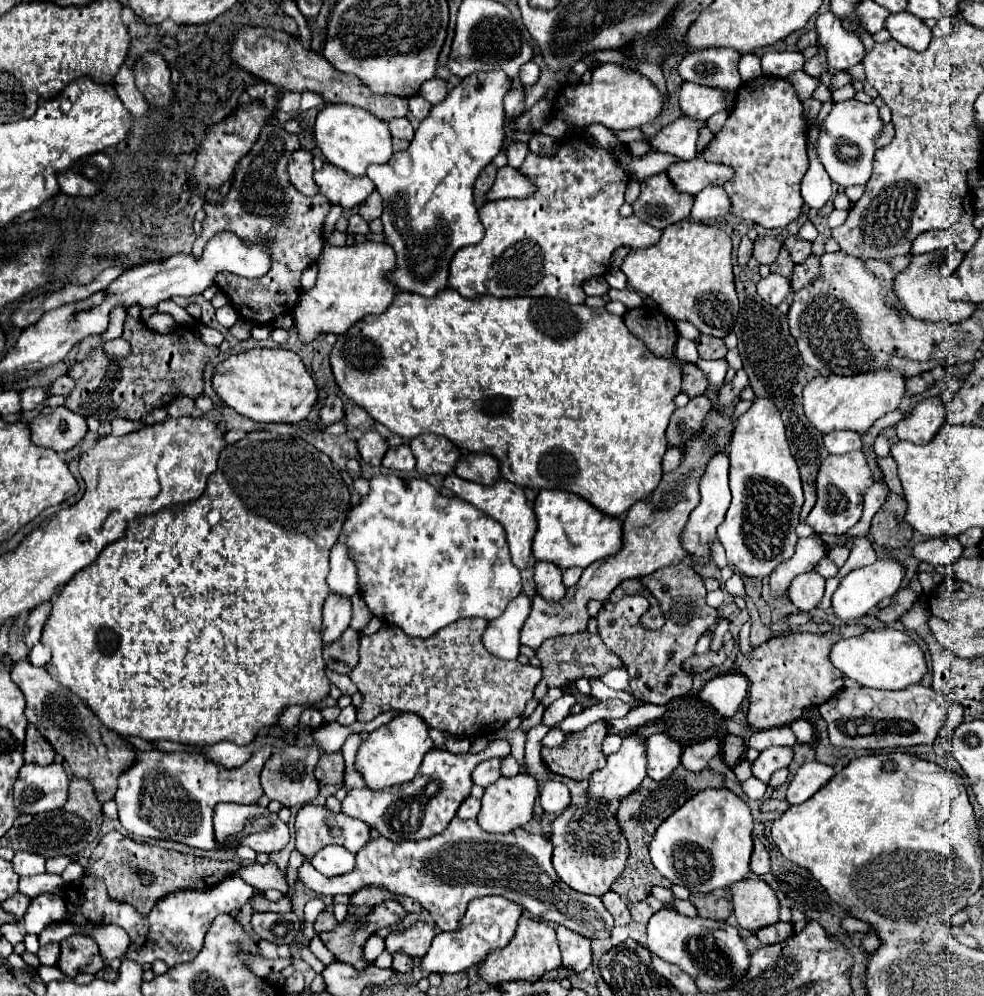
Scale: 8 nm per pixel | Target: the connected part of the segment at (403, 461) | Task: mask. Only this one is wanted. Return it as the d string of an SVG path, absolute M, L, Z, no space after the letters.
M402 444L402 446L396 446L396 448L390 448L382 460L382 466L384 468L390 468L390 470L400 470L400 472L412 472L416 468L416 458L410 450L408 444Z

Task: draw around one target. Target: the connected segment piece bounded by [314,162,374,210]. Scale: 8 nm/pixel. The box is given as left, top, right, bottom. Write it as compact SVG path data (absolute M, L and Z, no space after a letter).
M328 162L320 172L314 172L314 180L320 186L320 192L328 196L330 202L342 204L344 210L352 208L354 204L362 204L366 196L374 190L374 184L366 174L356 178Z

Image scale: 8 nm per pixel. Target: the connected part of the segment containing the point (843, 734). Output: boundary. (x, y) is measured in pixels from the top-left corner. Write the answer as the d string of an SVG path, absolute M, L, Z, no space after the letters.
M912 684L904 690L872 690L850 686L838 692L832 700L820 704L820 714L828 724L828 736L836 748L854 750L884 750L914 744L932 744L946 720L948 700L922 684Z

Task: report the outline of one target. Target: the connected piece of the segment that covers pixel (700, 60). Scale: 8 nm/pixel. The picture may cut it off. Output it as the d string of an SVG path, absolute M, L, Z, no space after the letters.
M734 48L696 50L684 56L684 60L678 66L678 72L686 82L738 90L742 84L738 74L740 56L742 54Z

